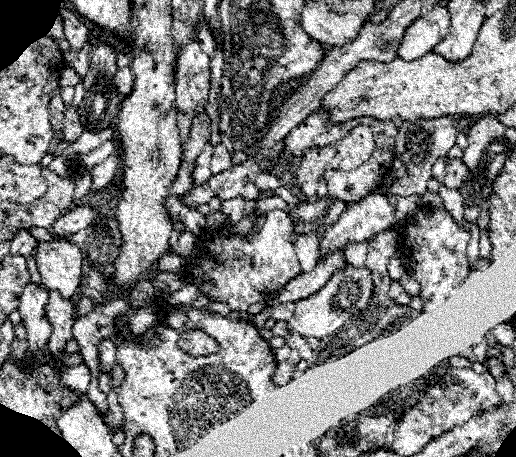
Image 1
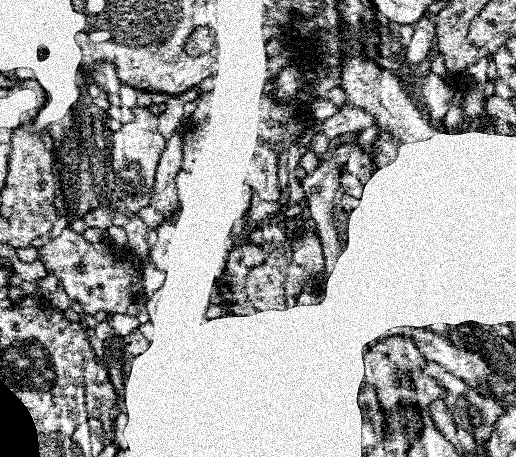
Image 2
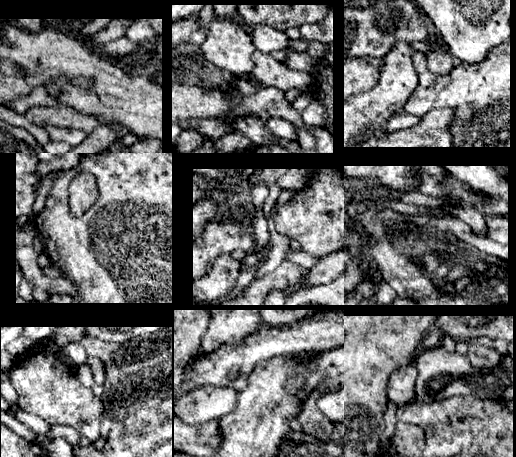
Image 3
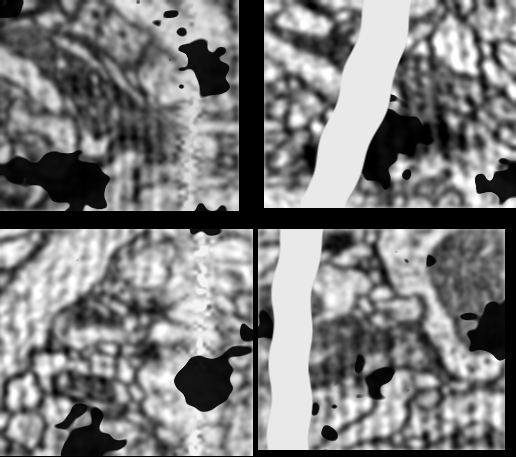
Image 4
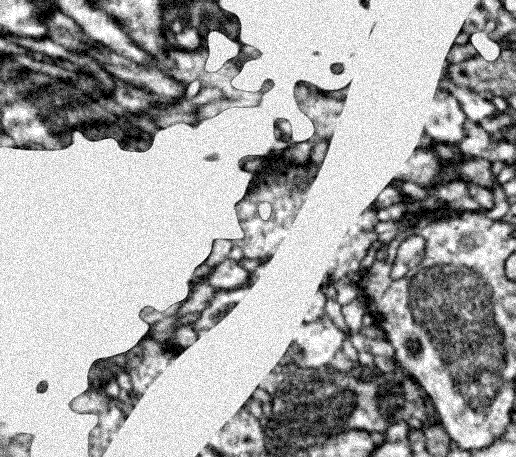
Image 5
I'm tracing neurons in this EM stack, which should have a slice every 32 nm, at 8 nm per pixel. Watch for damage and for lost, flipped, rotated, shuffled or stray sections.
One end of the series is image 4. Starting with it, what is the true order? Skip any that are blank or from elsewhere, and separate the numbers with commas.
4, 2, 1, 3, 5

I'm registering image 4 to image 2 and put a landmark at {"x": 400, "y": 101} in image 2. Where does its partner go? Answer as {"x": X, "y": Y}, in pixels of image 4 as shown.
{"x": 307, "y": 57}

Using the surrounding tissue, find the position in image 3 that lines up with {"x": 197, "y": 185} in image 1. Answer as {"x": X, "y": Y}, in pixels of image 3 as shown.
{"x": 88, "y": 136}

